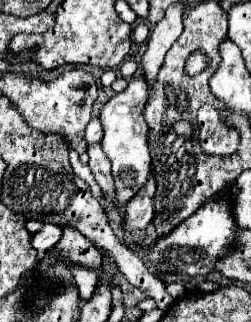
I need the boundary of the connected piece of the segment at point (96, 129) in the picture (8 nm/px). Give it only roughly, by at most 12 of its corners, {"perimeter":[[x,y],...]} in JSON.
{"perimeter":[[98,117],[86,127],[86,143],[100,143],[104,129]]}

